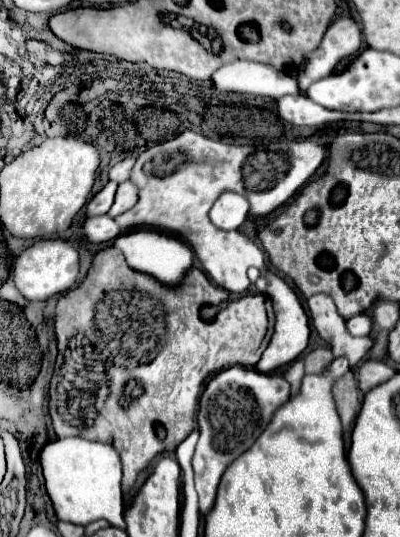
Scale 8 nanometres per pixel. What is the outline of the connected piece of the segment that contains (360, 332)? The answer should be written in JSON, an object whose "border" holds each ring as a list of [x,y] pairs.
{"border":[[[357,314],[347,320],[347,328],[353,336],[369,336],[369,332],[373,328],[373,318],[367,314]]]}

